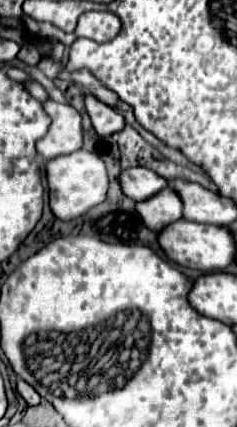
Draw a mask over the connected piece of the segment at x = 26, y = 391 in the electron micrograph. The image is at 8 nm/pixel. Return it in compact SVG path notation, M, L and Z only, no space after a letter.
M23 379L17 381L17 391L19 391L19 395L27 401L27 405L39 405L39 403L41 403L39 393L37 393L29 383L25 383Z

